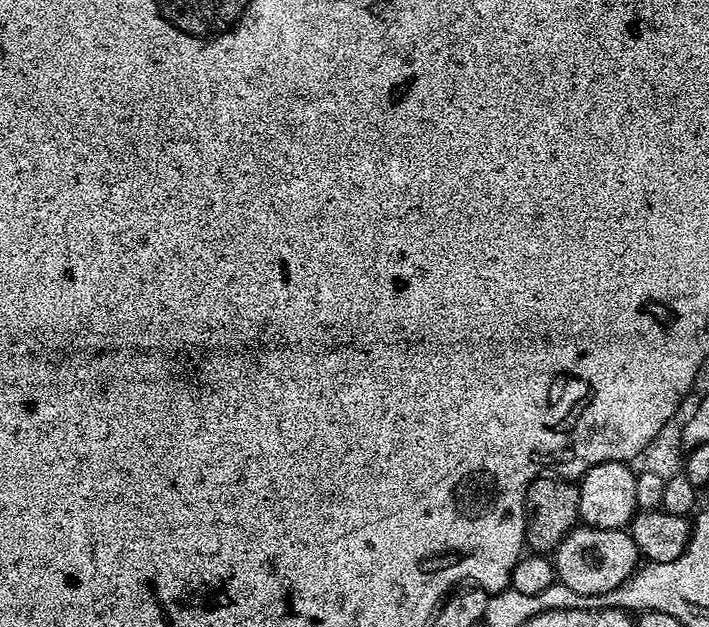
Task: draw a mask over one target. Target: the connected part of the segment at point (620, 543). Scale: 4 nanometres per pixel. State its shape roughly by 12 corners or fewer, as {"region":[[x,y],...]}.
{"region":[[577,526],[556,547],[579,596],[625,584],[641,563],[631,531]]}

